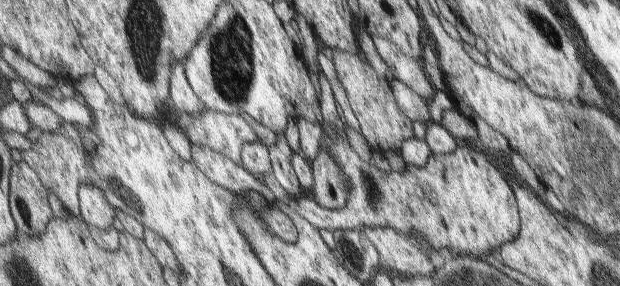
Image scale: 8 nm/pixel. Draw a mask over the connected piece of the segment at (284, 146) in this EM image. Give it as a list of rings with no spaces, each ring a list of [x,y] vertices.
[[[277,134],[277,142],[271,146],[270,152],[273,175],[286,192],[294,197],[303,188],[293,170],[293,166],[291,166],[290,158],[293,152],[283,134]]]

